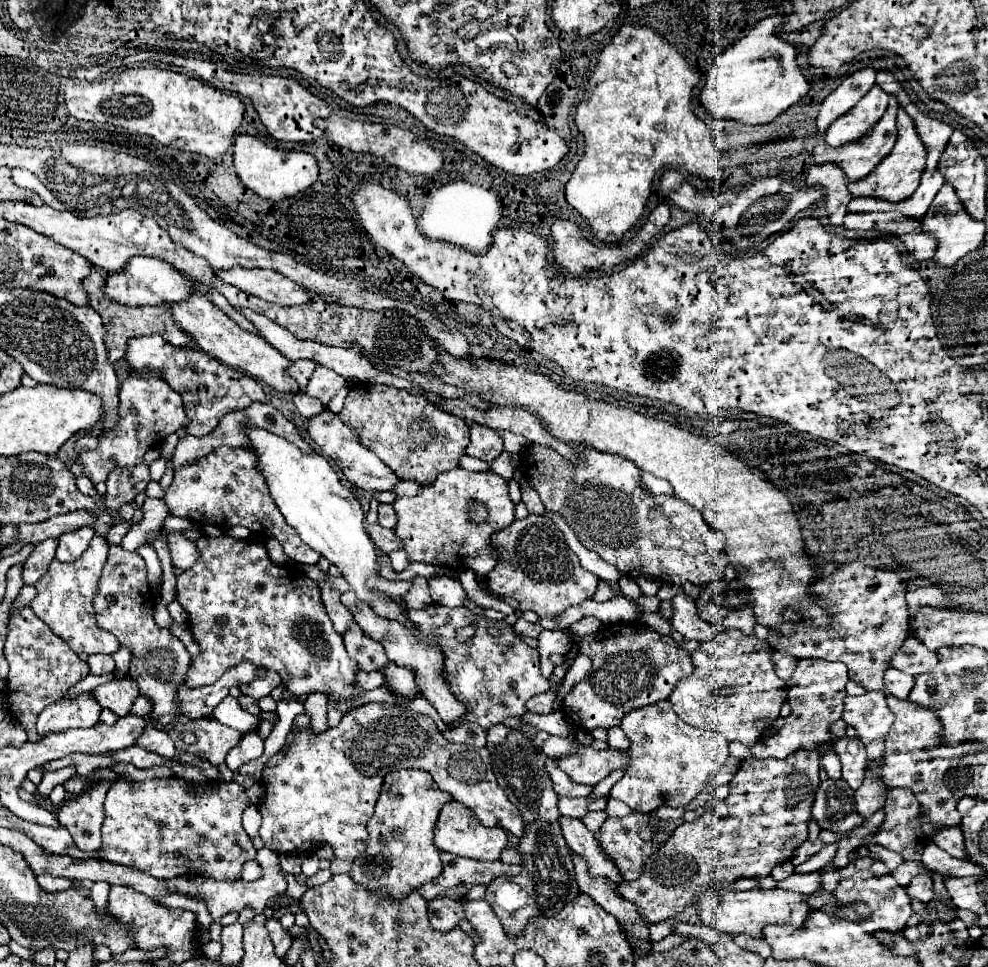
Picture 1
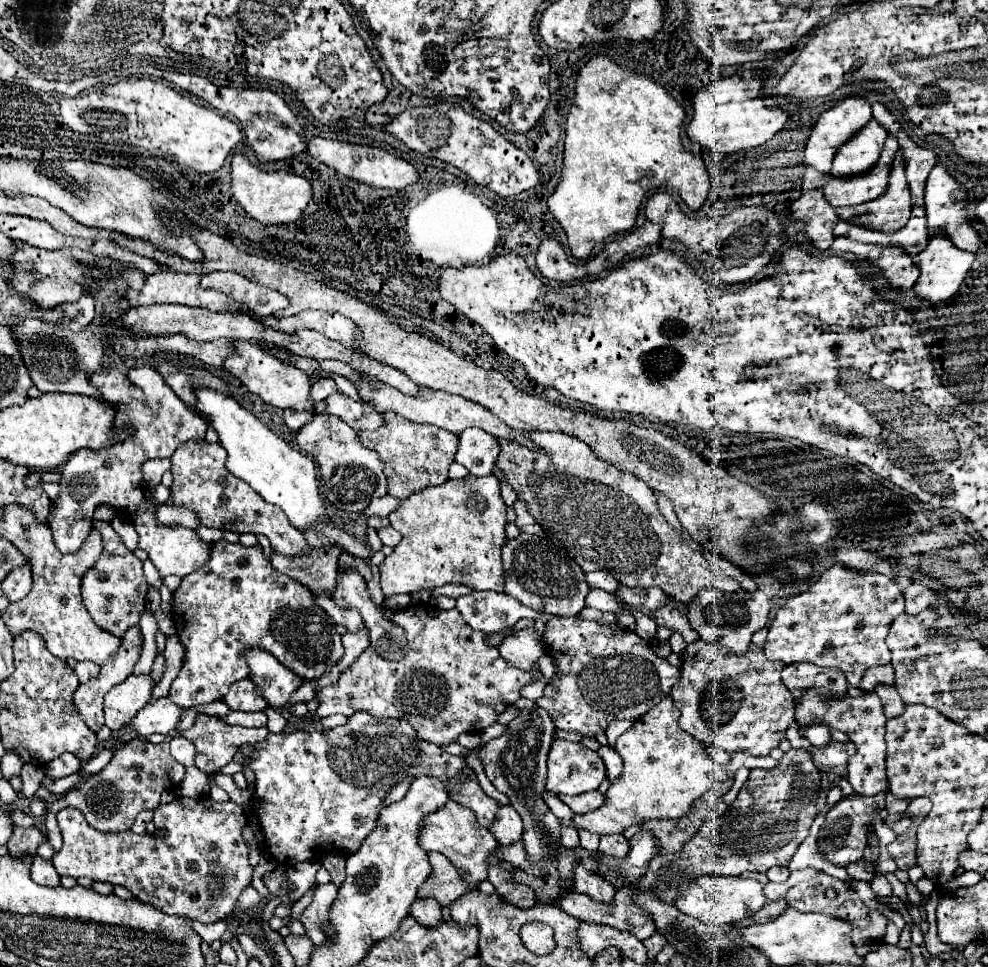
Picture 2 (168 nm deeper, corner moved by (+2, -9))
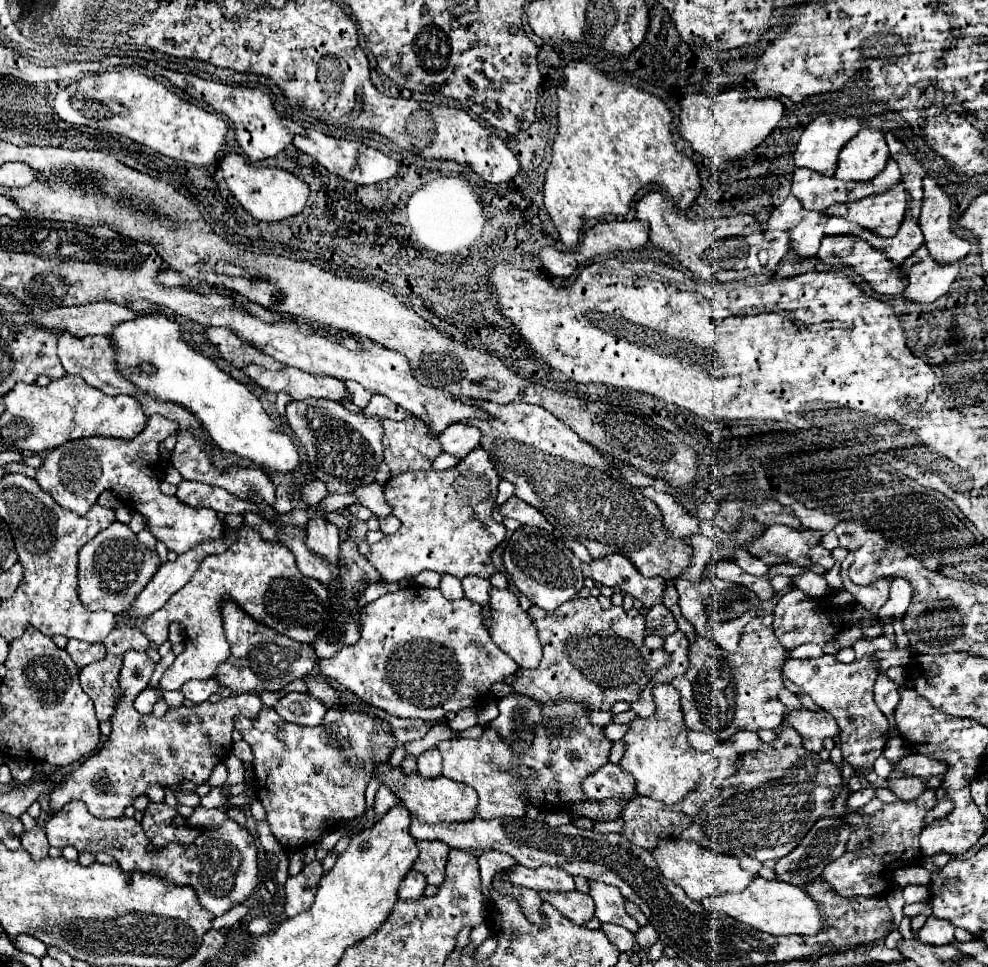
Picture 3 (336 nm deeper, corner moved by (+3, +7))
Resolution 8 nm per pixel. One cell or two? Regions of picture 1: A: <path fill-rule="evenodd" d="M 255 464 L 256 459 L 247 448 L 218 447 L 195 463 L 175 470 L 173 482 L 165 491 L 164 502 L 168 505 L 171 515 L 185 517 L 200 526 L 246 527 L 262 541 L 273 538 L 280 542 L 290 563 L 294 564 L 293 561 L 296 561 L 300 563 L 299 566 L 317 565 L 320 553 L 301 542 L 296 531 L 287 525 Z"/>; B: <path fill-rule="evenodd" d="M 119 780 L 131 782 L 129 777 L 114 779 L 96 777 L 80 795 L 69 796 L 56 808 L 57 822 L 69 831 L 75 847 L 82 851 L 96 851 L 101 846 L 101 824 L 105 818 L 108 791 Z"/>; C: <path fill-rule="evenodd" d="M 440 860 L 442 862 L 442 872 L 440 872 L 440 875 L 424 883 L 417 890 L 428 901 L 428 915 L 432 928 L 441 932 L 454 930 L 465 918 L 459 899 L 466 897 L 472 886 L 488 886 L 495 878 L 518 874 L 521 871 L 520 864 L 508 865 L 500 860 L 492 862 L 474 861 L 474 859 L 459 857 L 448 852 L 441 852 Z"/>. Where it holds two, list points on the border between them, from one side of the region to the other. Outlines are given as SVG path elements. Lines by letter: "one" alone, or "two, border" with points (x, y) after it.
A: one
B: one
C: two, border (427, 900), (442, 894), (458, 900)

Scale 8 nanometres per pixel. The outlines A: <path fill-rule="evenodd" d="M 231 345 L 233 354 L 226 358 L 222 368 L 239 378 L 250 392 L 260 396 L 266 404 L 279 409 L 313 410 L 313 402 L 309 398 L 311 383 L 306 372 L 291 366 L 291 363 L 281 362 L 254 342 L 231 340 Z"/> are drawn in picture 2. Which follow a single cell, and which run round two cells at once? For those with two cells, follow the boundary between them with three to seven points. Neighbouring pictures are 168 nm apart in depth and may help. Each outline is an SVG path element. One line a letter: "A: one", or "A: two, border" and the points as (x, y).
A: one

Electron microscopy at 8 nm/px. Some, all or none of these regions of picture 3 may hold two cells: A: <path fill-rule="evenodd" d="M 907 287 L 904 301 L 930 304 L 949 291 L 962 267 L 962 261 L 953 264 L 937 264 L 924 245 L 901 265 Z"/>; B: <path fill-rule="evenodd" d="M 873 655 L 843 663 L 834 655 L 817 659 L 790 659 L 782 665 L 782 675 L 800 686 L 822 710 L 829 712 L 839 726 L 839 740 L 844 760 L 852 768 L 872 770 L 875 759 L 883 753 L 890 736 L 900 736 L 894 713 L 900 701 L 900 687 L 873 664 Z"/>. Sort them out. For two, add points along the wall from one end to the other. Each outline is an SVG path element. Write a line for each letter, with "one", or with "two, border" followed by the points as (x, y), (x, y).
A: one
B: two, border (879, 672), (873, 685), (873, 698), (888, 722), (888, 733), (890, 735)

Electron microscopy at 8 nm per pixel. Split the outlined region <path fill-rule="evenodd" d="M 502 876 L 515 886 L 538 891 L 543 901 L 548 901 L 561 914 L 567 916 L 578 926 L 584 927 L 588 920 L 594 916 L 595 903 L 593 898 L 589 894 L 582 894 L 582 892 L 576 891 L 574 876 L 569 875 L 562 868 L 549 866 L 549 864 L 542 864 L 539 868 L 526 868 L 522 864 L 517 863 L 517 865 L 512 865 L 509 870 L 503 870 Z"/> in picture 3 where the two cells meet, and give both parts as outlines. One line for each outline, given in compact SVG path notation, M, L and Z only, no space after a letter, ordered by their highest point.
M522 864L503 870L509 883L535 891L571 892L576 890L574 876L556 866L542 864L539 868L526 868Z
M573 890L571 892L538 891L543 901L548 901L561 914L578 926L584 925L594 916L595 903L589 894Z

